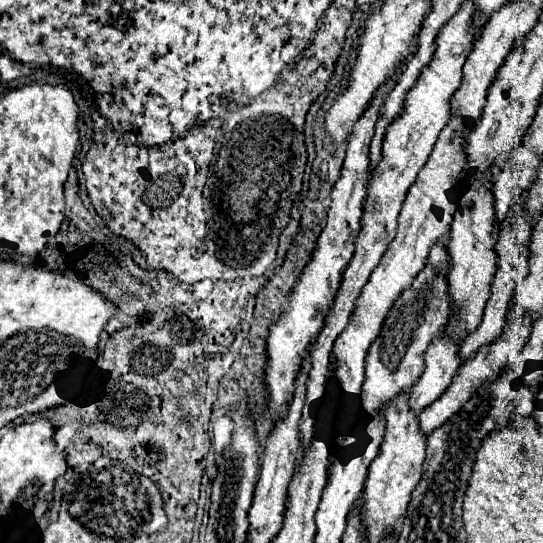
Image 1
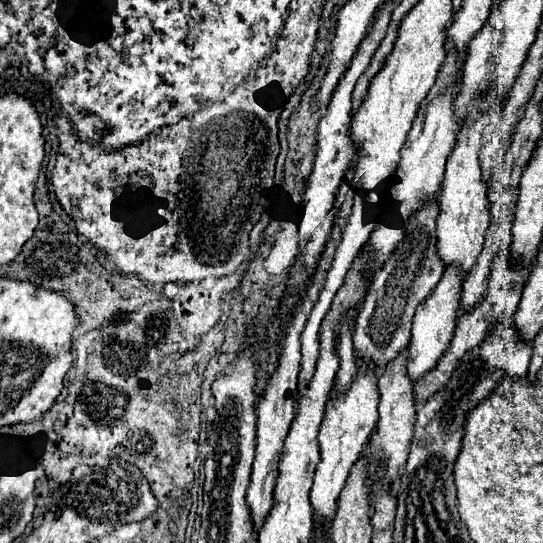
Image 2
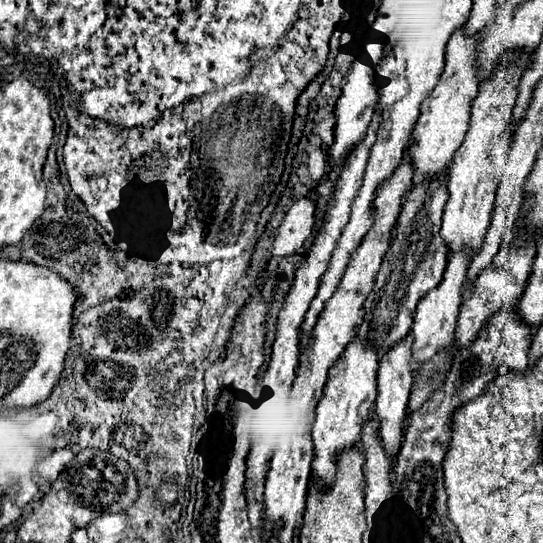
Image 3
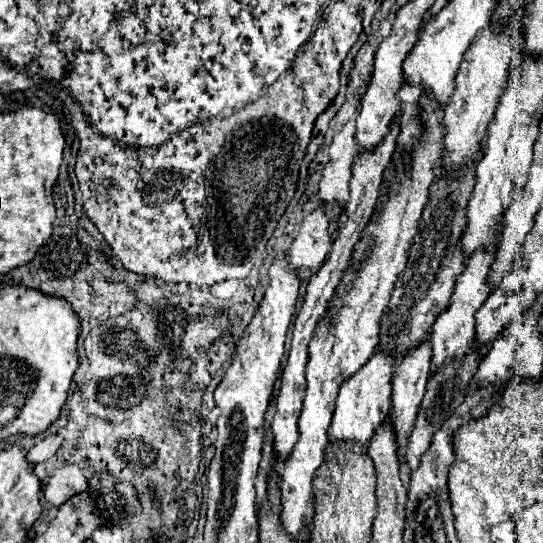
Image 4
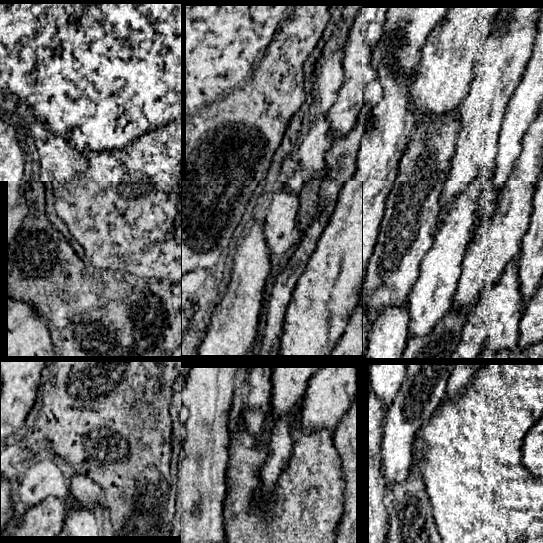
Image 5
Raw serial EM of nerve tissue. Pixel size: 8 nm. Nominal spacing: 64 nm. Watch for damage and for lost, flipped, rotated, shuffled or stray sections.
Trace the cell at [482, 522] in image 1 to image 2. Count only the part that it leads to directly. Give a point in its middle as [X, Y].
[515, 492]

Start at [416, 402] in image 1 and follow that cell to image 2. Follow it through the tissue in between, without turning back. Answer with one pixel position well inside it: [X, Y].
[434, 326]

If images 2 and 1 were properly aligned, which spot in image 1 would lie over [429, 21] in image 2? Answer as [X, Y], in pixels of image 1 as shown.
[462, 31]

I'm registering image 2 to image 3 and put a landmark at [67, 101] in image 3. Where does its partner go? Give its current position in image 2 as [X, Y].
[53, 124]

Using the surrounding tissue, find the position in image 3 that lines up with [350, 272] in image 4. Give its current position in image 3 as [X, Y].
[337, 250]

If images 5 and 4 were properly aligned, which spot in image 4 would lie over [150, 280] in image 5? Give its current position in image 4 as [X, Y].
[173, 286]

